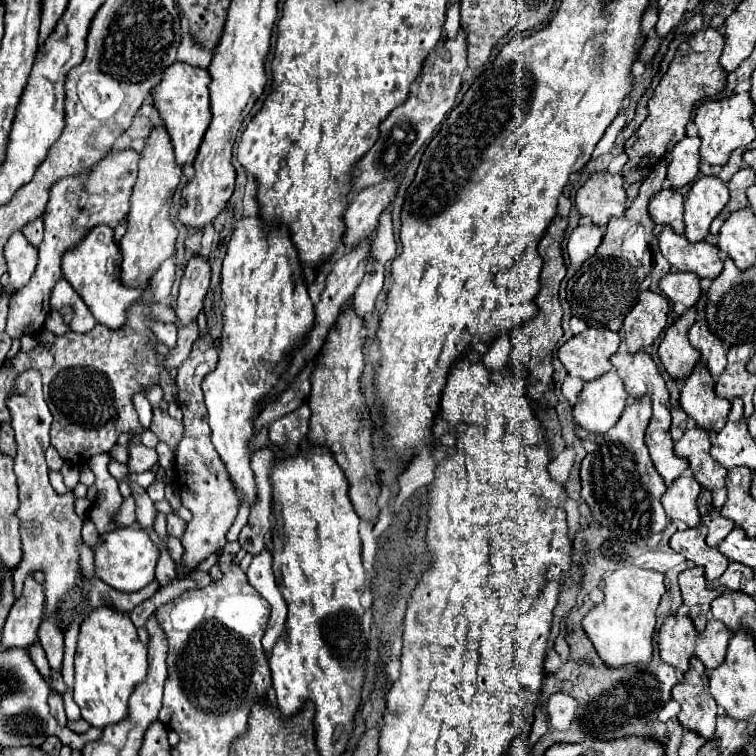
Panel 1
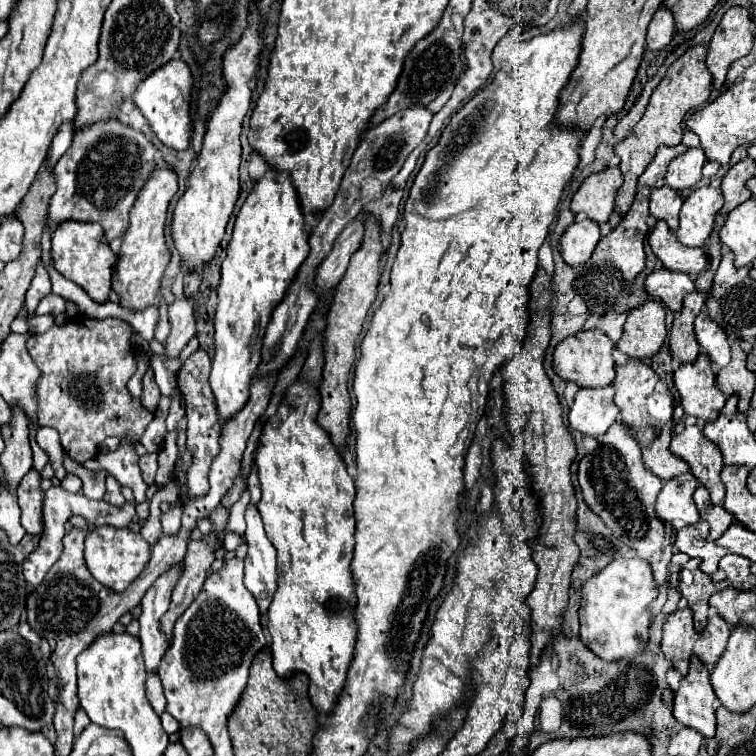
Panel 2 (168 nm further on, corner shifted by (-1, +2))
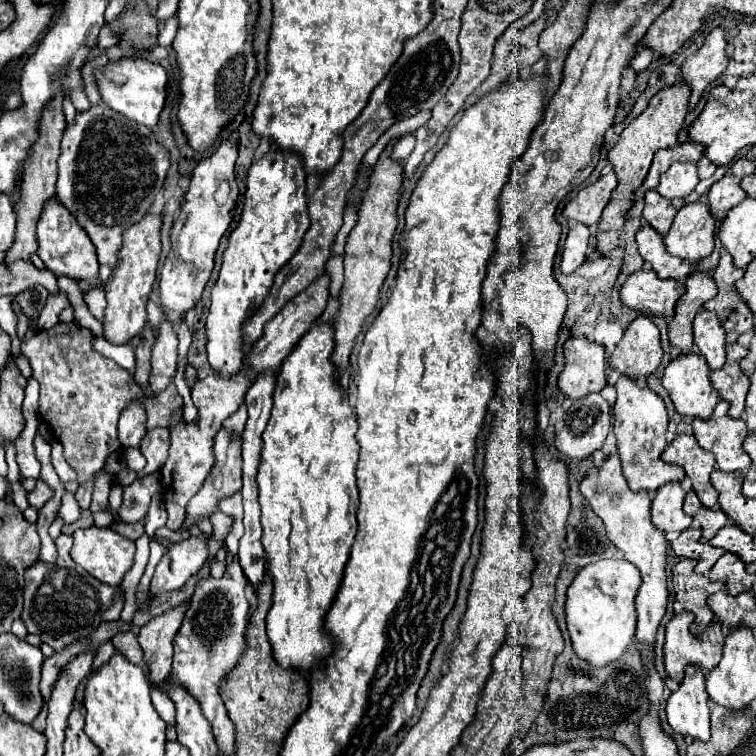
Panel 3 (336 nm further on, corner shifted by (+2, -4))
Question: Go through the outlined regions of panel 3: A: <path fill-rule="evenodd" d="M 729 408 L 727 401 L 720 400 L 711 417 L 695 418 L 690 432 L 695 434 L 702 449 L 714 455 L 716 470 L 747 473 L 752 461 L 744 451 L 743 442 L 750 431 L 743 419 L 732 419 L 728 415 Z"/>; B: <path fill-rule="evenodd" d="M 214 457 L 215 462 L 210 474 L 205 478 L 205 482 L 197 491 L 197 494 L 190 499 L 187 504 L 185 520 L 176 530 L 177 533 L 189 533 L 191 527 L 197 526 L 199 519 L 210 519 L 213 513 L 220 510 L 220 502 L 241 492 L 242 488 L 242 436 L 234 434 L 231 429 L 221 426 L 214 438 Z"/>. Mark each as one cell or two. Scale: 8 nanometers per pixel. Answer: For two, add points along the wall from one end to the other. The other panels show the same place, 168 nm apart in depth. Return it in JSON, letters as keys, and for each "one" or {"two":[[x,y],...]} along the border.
{"A":"one","B":"one"}

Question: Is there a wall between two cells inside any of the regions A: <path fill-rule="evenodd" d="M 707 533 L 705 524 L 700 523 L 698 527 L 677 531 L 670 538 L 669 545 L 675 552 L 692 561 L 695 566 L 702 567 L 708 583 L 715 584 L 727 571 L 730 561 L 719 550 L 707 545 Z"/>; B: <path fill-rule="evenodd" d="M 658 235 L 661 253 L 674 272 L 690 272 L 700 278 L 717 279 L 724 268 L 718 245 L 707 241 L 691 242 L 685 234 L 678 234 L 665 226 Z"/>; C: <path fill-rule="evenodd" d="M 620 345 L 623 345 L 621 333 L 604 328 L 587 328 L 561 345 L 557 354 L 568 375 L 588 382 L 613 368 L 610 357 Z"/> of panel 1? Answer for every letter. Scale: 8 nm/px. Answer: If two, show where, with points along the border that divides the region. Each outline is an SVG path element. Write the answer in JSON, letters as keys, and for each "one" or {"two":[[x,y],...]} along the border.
{"A":"one","B":"one","C":"one"}

